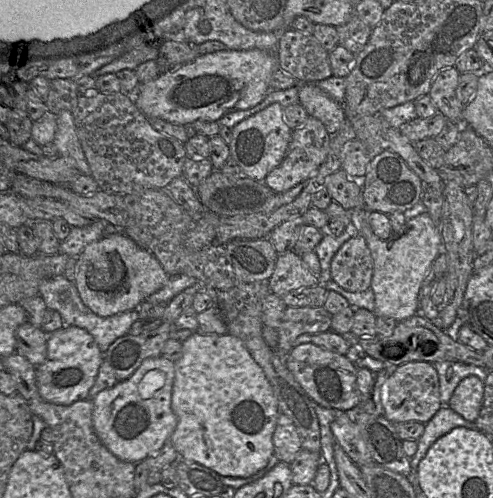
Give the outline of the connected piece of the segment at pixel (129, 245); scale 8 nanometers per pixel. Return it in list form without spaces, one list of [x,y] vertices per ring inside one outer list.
[[[121,231],[90,243],[79,255],[74,284],[82,302],[96,315],[107,317],[137,308],[168,281],[158,259]]]

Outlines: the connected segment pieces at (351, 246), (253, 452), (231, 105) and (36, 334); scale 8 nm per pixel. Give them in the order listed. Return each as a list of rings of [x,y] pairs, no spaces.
[[[364,236],[347,240],[331,261],[331,277],[343,289],[362,292],[370,289],[373,276],[373,259]]]
[[[192,331],[190,337],[182,342],[181,358],[174,362],[175,374],[172,388],[171,407],[177,417],[177,426],[170,437],[170,442],[177,451],[179,458],[188,462],[195,462],[218,473],[221,477],[247,478],[268,464],[270,457],[274,454],[273,433],[280,415],[278,402],[274,391],[267,380],[263,369],[255,362],[246,348],[243,341],[229,333],[202,334],[199,331]]]
[[[258,49],[246,50],[246,51],[234,51],[234,50],[224,50],[217,51],[213,53],[199,55],[195,60],[190,63],[181,65],[175,69],[172,69],[169,72],[160,74],[157,78],[144,83],[138,86],[135,94],[132,95],[135,99],[135,104],[140,109],[140,111],[149,119],[159,118],[171,123],[180,124],[180,125],[191,125],[196,120],[206,120],[206,121],[218,121],[224,115],[238,111],[238,110],[247,110],[259,104],[265,96],[271,91],[269,90],[269,81],[271,75],[274,71],[278,69],[278,60],[274,54],[267,53]]]
[[[25,322],[16,330],[16,352],[35,367],[39,366],[47,358],[47,339],[48,334],[41,328]]]

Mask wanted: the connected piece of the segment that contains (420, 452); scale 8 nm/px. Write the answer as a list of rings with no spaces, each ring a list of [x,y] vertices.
[[[442,406],[433,418],[425,424],[424,432],[417,441],[417,451],[410,459],[411,468],[417,470],[420,461],[432,444],[456,427],[476,428],[474,423],[465,420],[448,406]]]

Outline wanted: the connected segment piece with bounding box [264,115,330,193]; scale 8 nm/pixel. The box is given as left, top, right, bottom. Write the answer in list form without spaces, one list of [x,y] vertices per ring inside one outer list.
[[[309,115],[302,127],[292,131],[291,141],[284,160],[266,176],[264,184],[275,193],[282,193],[297,186],[312,176],[325,161],[329,152],[329,144],[330,134],[324,124]]]

